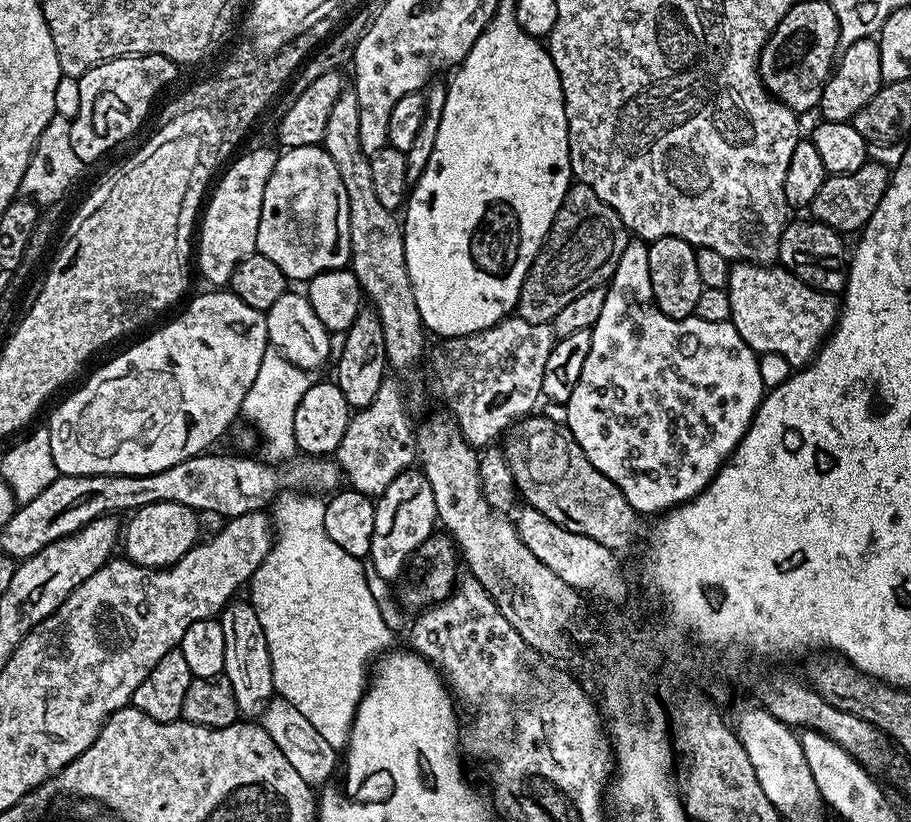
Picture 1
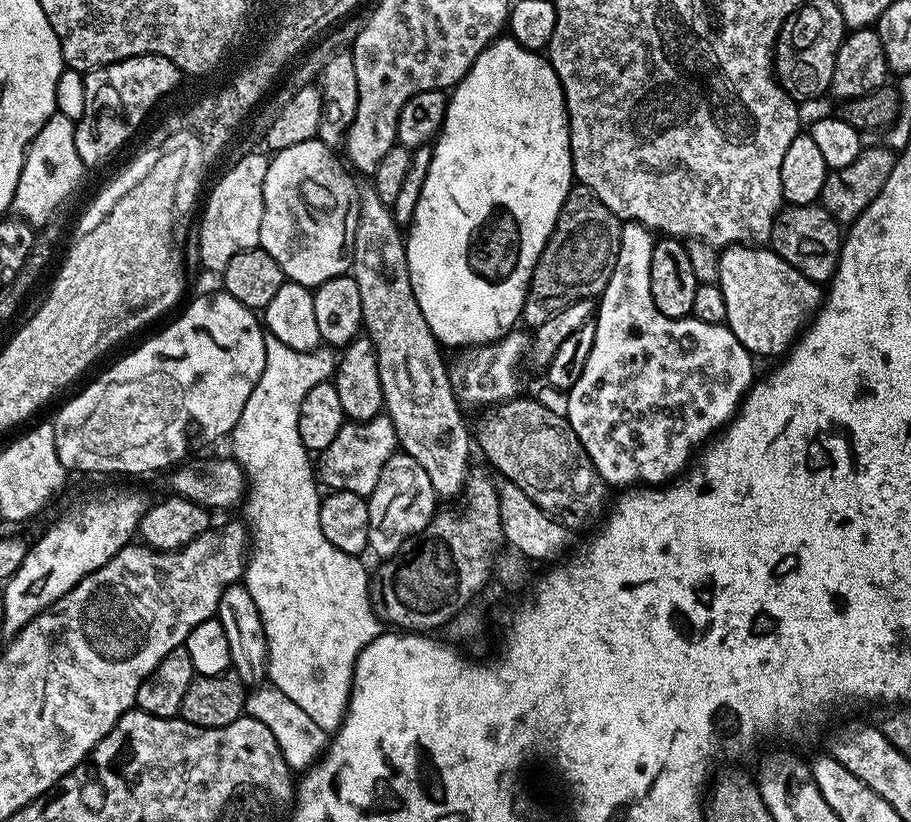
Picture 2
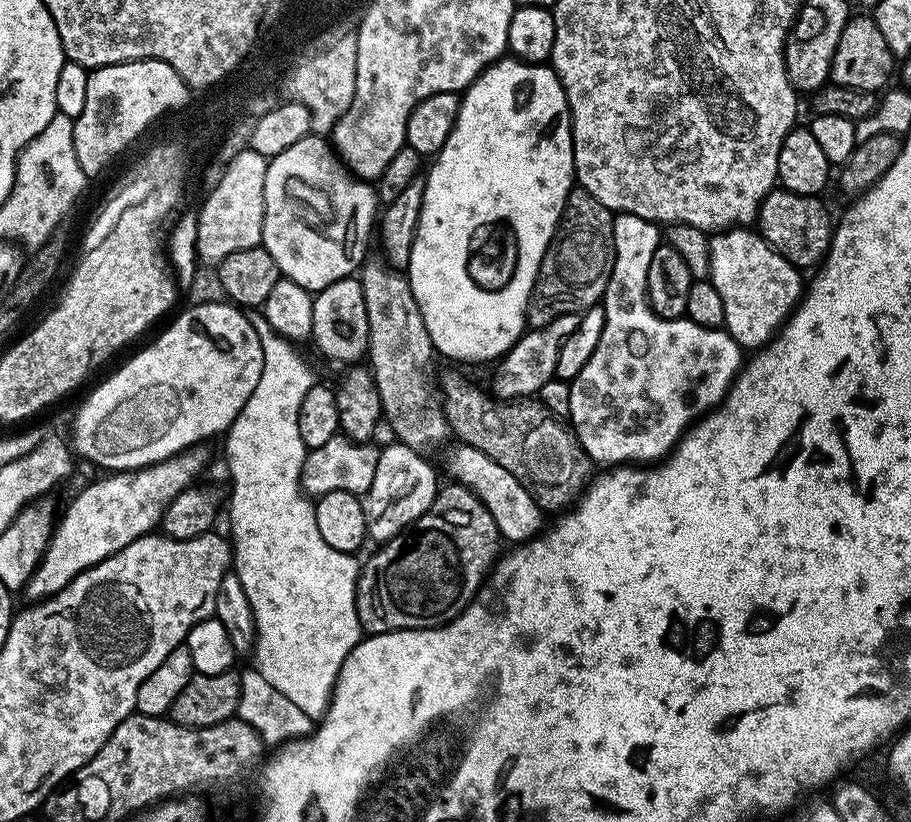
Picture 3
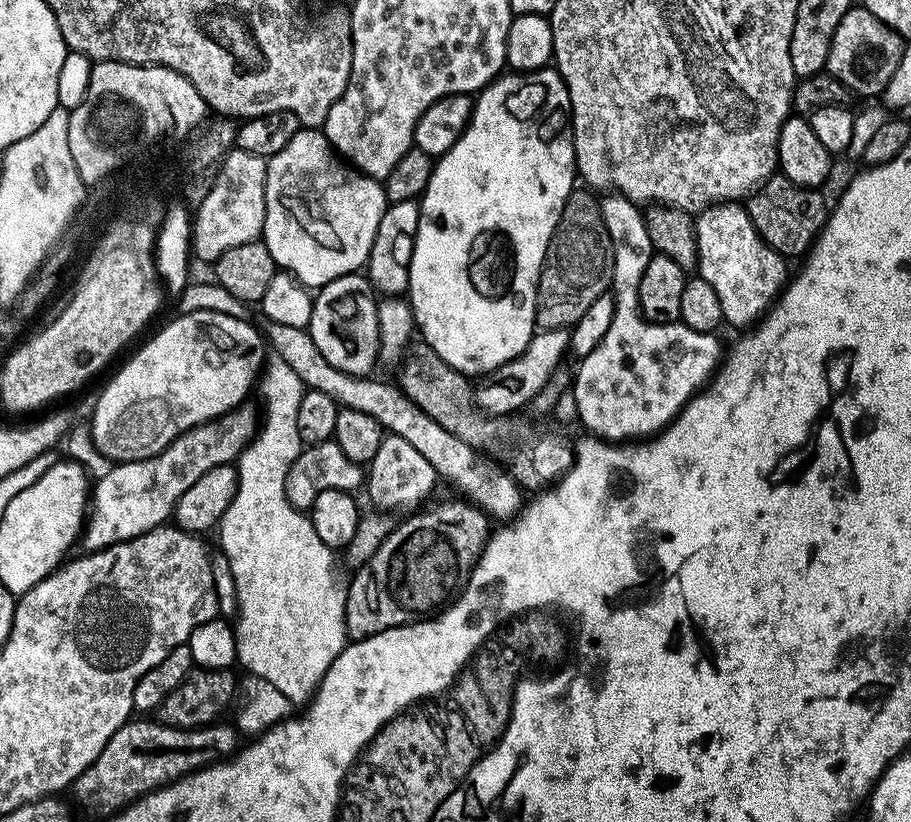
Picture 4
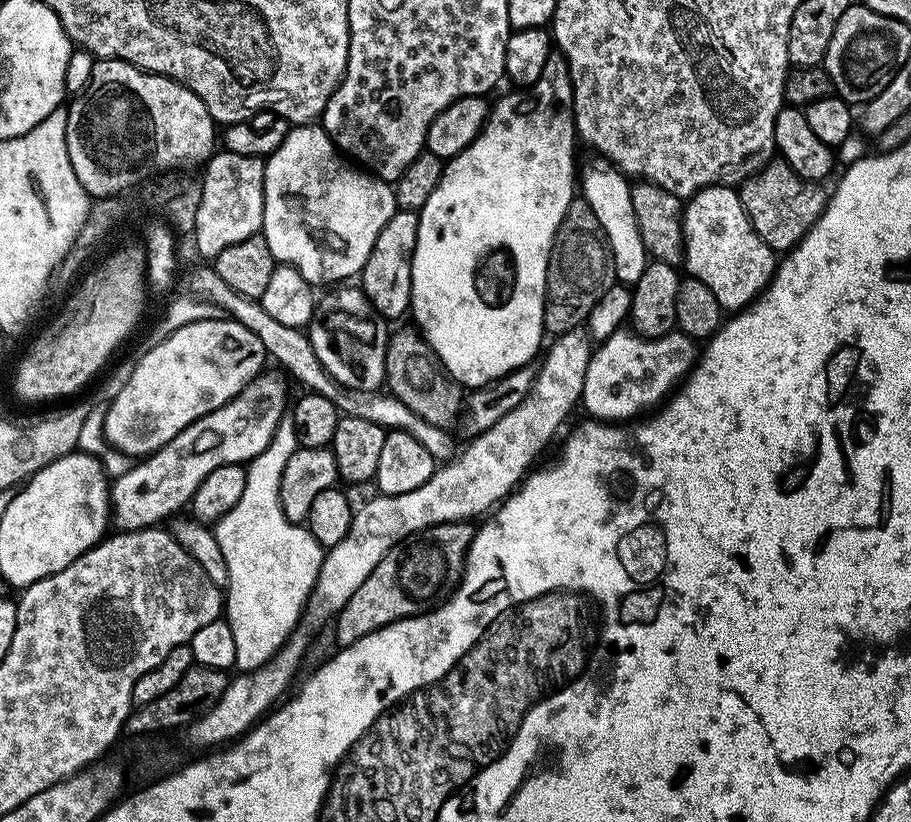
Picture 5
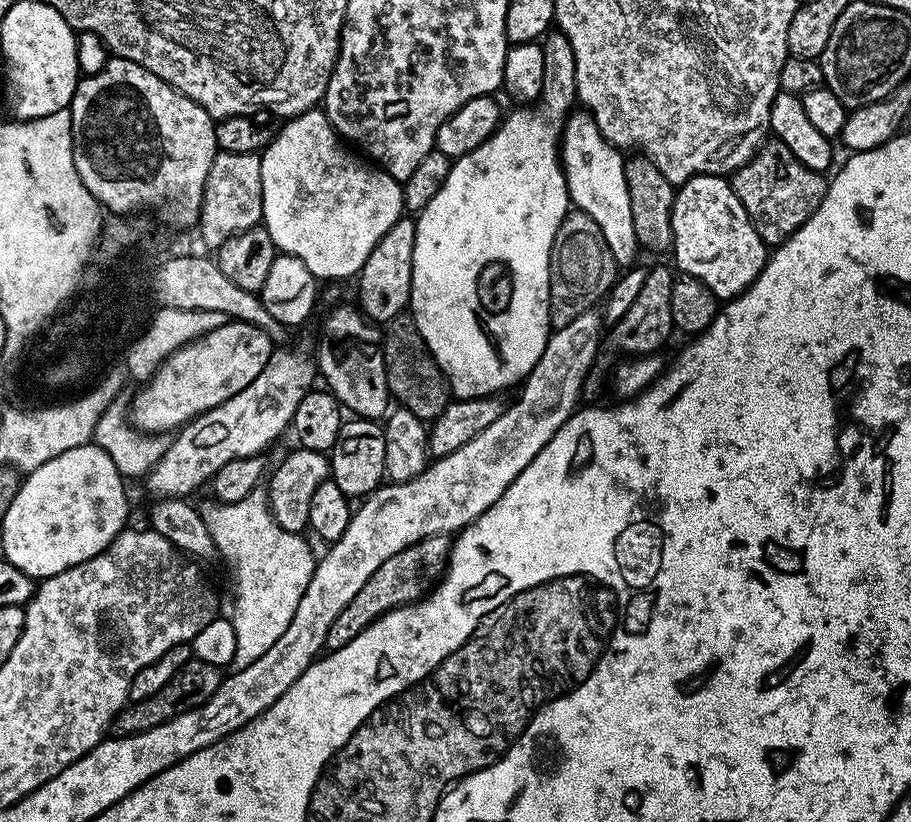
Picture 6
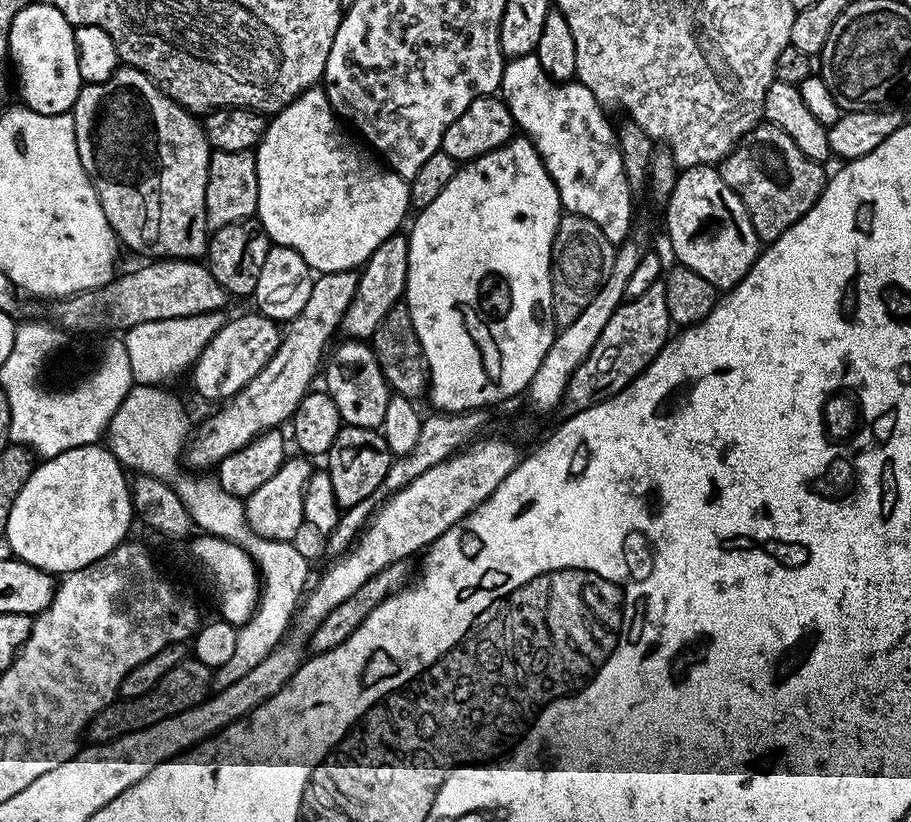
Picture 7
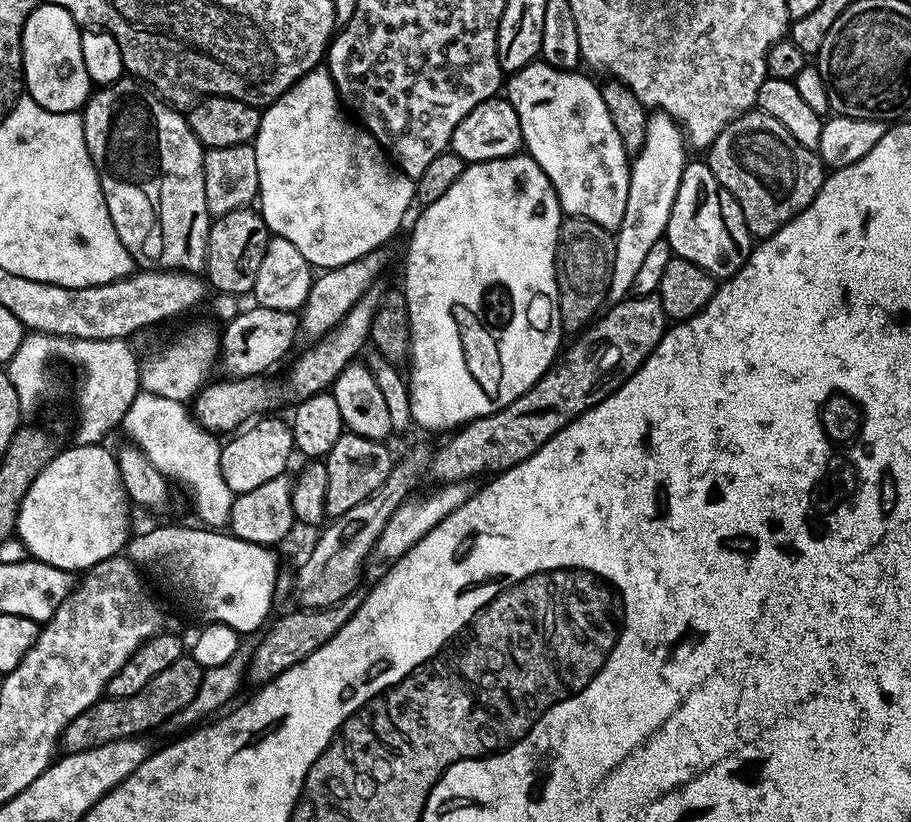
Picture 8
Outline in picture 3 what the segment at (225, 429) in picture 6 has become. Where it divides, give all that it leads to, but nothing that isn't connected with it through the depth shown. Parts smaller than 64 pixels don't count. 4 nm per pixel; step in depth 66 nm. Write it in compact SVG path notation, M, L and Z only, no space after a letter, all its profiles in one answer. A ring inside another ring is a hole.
M193 446L157 464L131 472L104 474L97 484L86 485L53 527L44 556L24 585L23 595L28 595L32 602L47 600L78 574L130 546L140 536L149 535L159 525L166 506L197 483L196 475L208 464L208 452L204 448L207 447Z

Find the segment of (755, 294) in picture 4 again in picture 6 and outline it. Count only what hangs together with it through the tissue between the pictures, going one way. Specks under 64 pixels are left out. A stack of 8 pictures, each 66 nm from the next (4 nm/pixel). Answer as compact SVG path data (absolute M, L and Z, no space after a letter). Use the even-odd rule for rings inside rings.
M702 174L679 185L672 207L672 225L675 267L680 267L683 275L706 282L717 301L727 302L741 296L768 261L769 245L758 238L758 230L754 230L742 202L738 202L731 183L723 176Z

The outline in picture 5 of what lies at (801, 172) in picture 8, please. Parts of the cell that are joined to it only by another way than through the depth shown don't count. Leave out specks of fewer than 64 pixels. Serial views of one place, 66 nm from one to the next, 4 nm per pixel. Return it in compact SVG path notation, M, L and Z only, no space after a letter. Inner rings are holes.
M773 158L739 185L740 201L762 242L777 254L787 254L799 244L824 213L826 192L815 180L804 180L785 160Z

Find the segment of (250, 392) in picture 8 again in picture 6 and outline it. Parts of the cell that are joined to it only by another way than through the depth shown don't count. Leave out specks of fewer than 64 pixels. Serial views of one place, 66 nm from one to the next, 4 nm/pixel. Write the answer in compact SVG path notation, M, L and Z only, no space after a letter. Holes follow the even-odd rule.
M401 218L378 238L378 246L370 250L370 258L361 266L355 277L358 307L369 320L387 322L401 315L412 299L412 263L414 262L414 238L416 222L412 218Z

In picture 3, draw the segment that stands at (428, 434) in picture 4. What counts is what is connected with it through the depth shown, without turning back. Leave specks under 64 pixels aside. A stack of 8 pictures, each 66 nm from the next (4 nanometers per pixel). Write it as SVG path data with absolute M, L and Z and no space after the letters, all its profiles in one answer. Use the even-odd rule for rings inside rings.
M457 443L455 447L448 456L448 472L452 475L449 477L455 483L465 484L490 510L490 518L494 518L494 526L498 526L501 537L505 541L513 540L511 543L519 546L541 535L545 527L545 513L536 505L526 486L522 486L522 482L518 482L518 478L514 478L506 466L498 466L494 458L482 454L482 450L462 443Z

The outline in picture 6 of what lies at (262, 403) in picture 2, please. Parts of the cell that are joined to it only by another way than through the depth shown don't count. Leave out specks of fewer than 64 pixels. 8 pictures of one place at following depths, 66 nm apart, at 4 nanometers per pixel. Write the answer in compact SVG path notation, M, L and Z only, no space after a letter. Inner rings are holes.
M263 491L252 492L233 504L211 502L203 505L202 515L210 538L214 538L217 553L232 567L236 575L236 609L230 613L238 646L231 662L233 669L250 666L290 626L294 610L316 569L317 557L299 532L287 532L268 509L268 497Z

